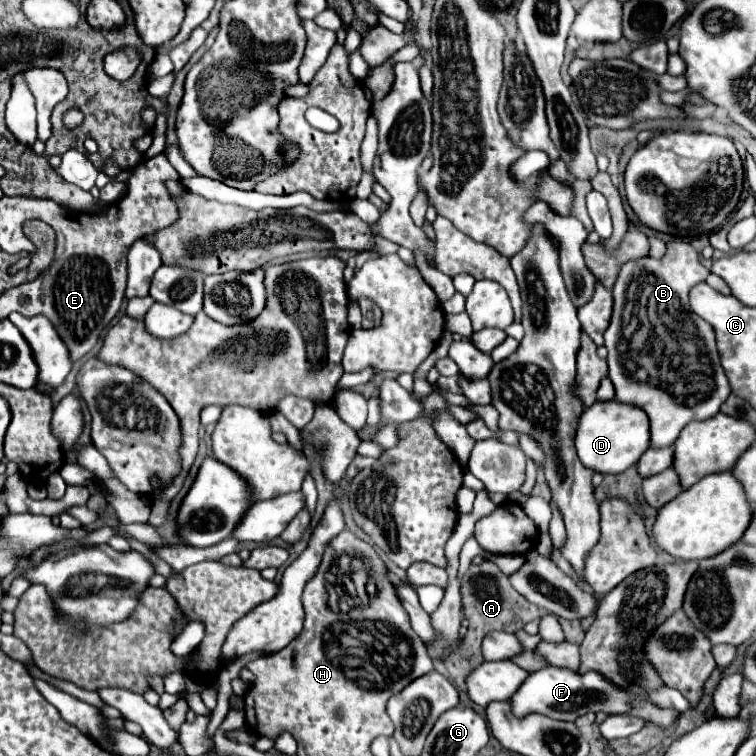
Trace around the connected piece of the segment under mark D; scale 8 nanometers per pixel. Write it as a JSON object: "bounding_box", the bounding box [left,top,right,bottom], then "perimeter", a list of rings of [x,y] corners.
{"bounding_box":[575,401,649,475],"perimeter":[[[595,401],[591,407],[583,409],[575,433],[575,447],[581,463],[601,475],[617,475],[633,467],[639,457],[649,449],[649,419],[633,405],[623,405],[619,401]]]}

